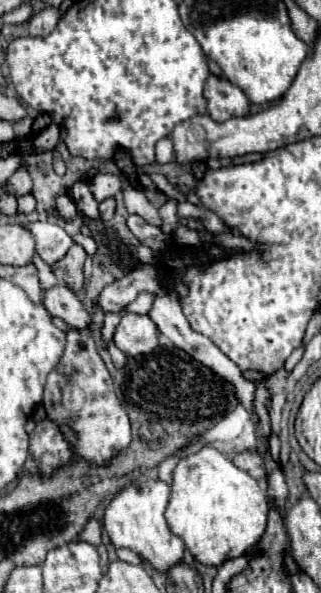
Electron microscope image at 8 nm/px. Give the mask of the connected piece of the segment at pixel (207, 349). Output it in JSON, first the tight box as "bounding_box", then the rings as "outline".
{"bounding_box":[149,293,259,425],"outline":[[[165,293],[165,295],[159,295],[159,297],[155,299],[151,311],[149,311],[149,317],[151,317],[151,321],[159,327],[161,335],[165,335],[173,345],[177,345],[179,349],[183,349],[183,351],[185,351],[187,355],[191,355],[195,361],[199,361],[199,363],[207,365],[209,369],[213,369],[217,375],[221,375],[221,377],[225,377],[227,381],[231,381],[233,387],[235,387],[237,399],[239,399],[239,403],[247,409],[247,413],[251,415],[251,421],[253,421],[255,425],[259,423],[257,413],[253,411],[253,397],[255,397],[255,389],[257,389],[257,385],[255,385],[253,381],[247,381],[247,379],[243,377],[241,369],[239,369],[239,367],[237,367],[237,365],[235,365],[225,353],[221,353],[221,349],[219,349],[211,339],[207,339],[205,335],[195,333],[195,331],[191,329],[187,317],[185,317],[183,311],[181,311],[181,305],[179,305],[179,297],[177,297],[177,293]]]}

